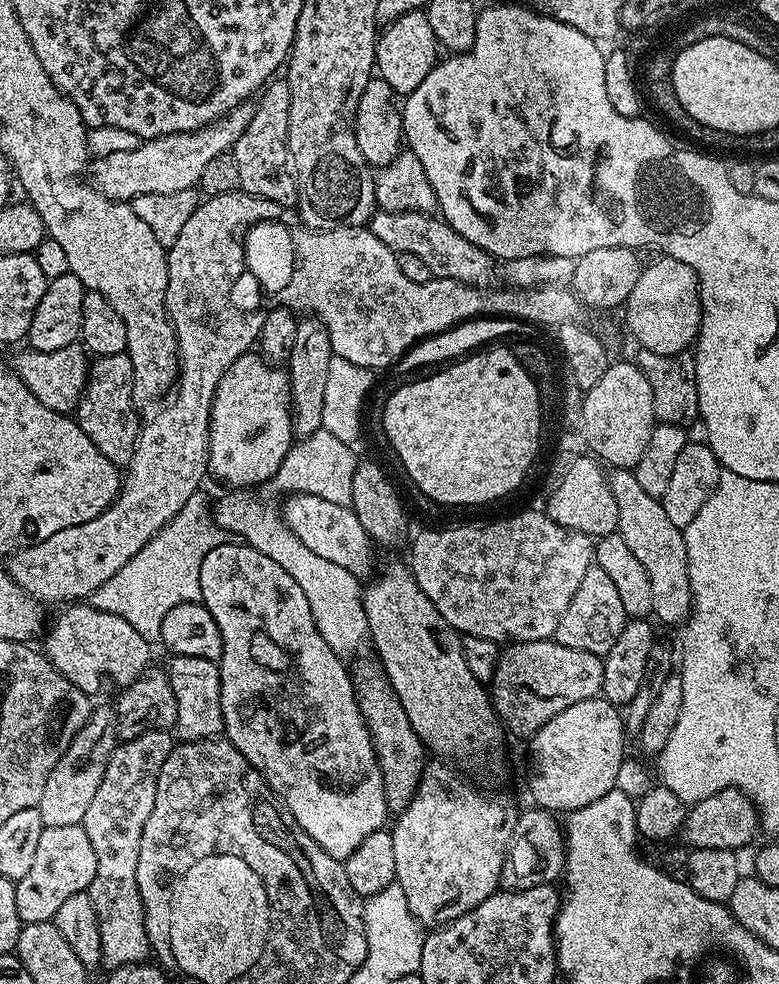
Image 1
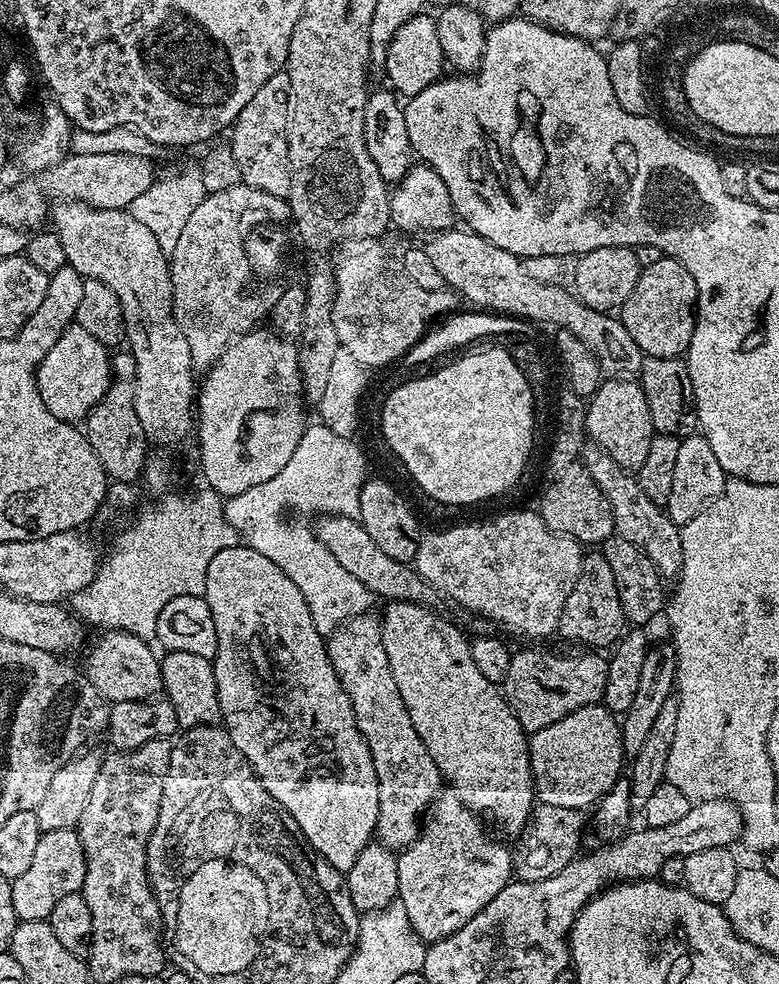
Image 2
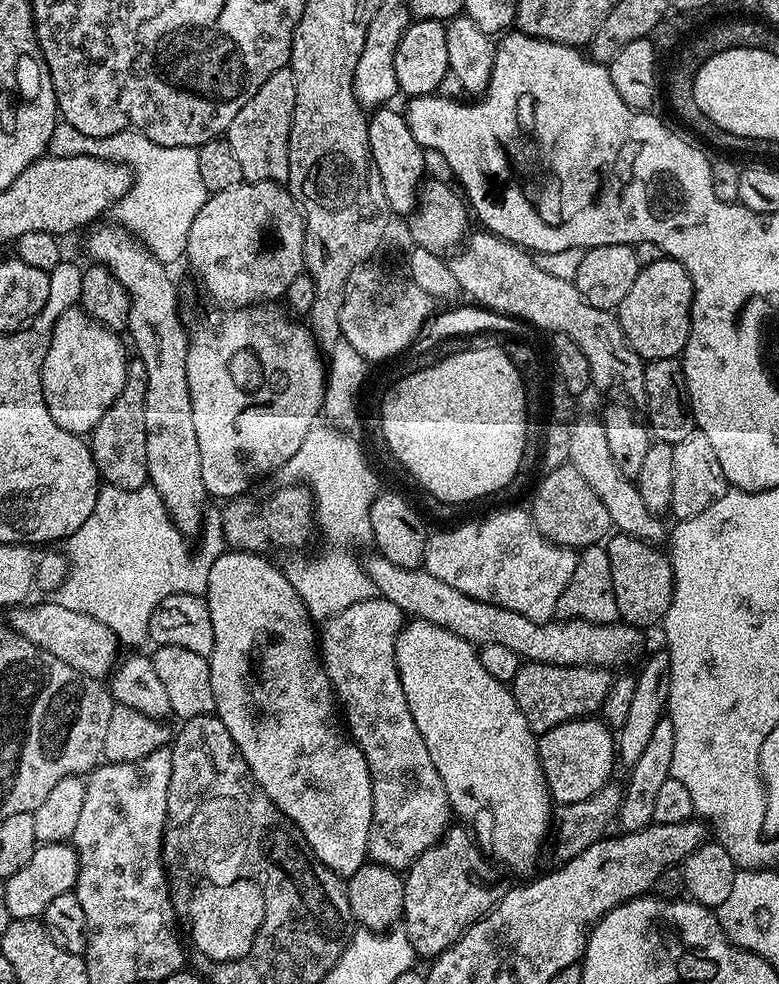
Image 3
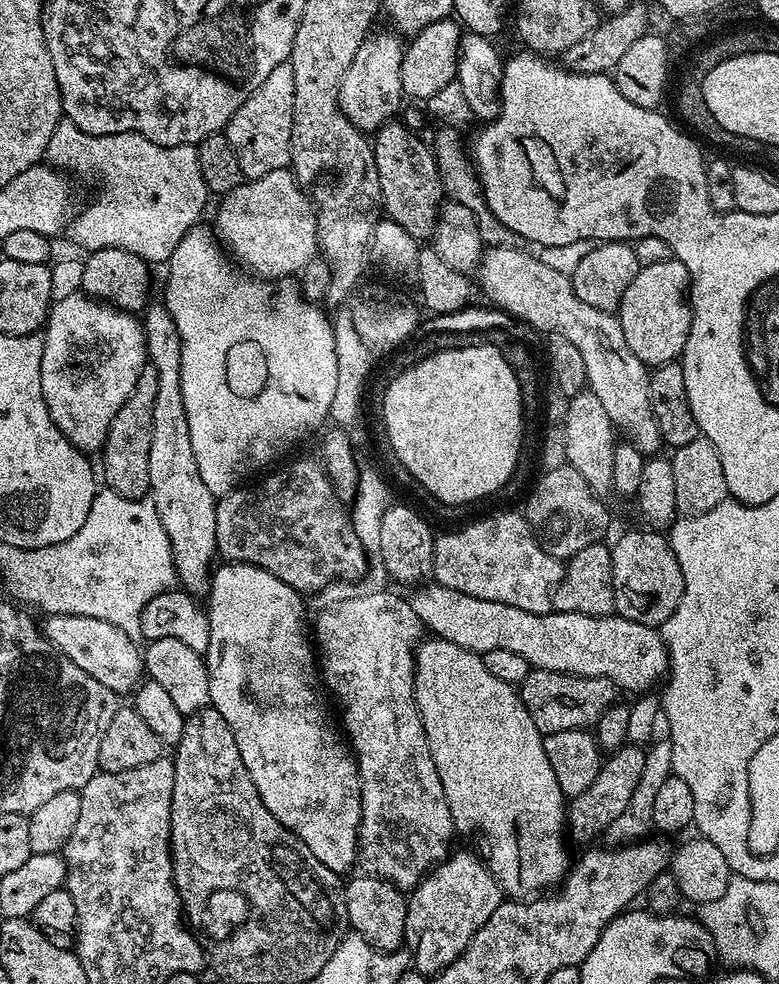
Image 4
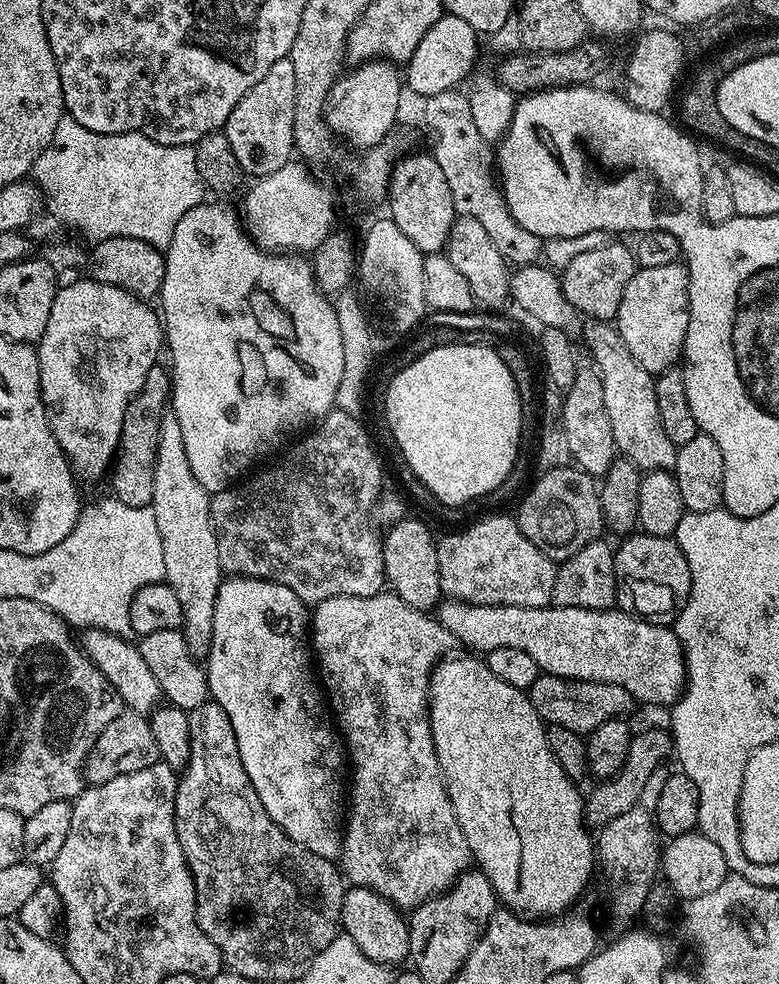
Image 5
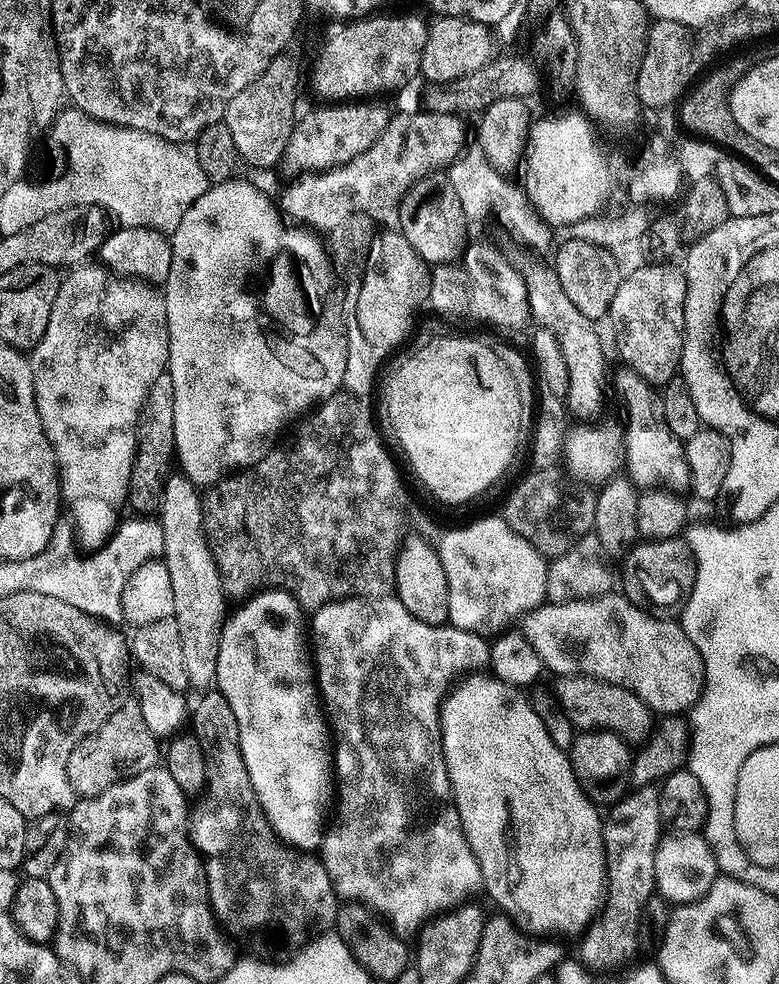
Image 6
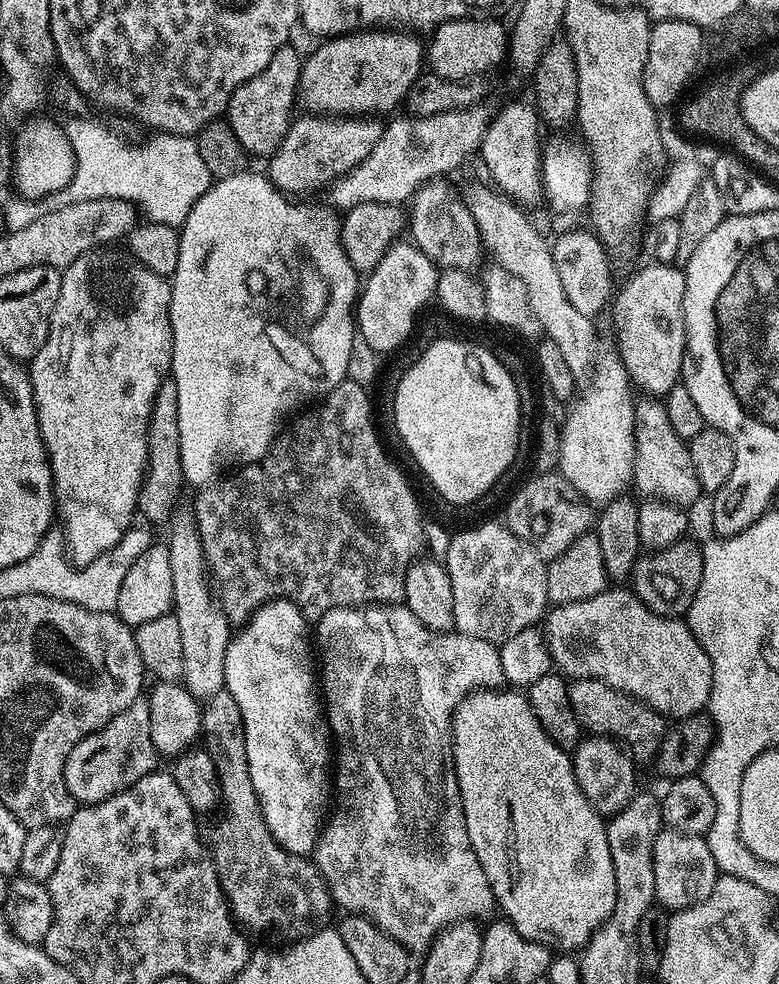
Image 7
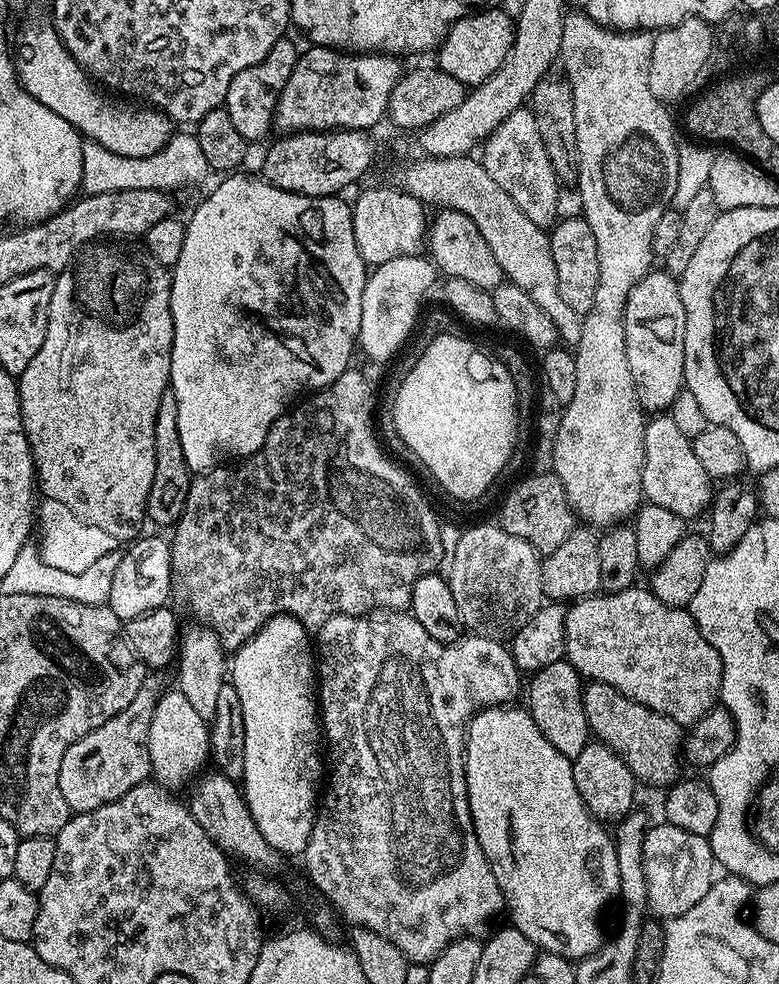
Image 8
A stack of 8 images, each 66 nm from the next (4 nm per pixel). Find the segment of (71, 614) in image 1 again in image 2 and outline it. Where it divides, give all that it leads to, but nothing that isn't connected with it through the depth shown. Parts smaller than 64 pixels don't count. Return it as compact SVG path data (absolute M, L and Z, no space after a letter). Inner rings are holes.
M104 630L99 633L96 645L89 647L86 675L104 699L117 704L127 700L151 700L163 689L160 673L160 656L152 653L153 645L129 632Z

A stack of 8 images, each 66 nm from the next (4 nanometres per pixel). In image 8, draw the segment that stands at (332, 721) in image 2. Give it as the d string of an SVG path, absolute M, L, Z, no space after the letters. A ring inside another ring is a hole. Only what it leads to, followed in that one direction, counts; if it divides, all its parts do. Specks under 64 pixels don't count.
M272 616L230 656L230 683L238 690L246 726L242 793L258 830L285 857L299 857L306 850L318 808L316 787L322 784L318 668L308 636L309 629L296 616Z

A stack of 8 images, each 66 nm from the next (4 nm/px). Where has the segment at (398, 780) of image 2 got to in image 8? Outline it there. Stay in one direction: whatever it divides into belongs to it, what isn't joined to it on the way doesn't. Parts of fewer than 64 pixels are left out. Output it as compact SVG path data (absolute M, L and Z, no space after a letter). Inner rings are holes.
M392 610L387 614L365 614L363 616L332 616L323 626L318 629L318 636L320 636L320 648L318 644L318 711L322 721L322 732L326 737L326 764L332 769L327 769L326 772L326 788L328 784L328 793L323 793L322 803L319 805L318 811L315 813L312 821L312 833L310 834L310 842L306 846L306 850L302 853L302 861L304 860L304 868L308 871L308 876L312 879L312 884L321 892L323 899L341 917L345 916L349 920L349 925L357 926L360 928L369 928L378 934L382 934L382 938L386 938L390 942L394 942L394 946L398 946L398 950L402 950L402 954L408 957L409 961L418 964L428 964L435 960L438 954L442 954L442 950L454 941L460 939L462 936L475 936L481 935L480 931L495 918L501 911L505 911L506 905L504 903L504 895L498 886L498 882L494 878L494 870L490 866L490 862L486 858L486 854L478 846L478 838L474 834L474 826L470 818L470 806L468 805L468 791L466 790L466 778L464 777L464 737L468 727L469 720L476 715L482 708L495 708L497 706L508 706L513 703L512 700L516 695L521 695L522 692L522 673L517 668L516 663L512 658L511 651L501 641L491 640L490 638L482 638L481 636L473 636L465 634L452 644L443 644L438 642L438 638L430 638L430 634L426 634L426 630L416 621L412 615L404 610Z

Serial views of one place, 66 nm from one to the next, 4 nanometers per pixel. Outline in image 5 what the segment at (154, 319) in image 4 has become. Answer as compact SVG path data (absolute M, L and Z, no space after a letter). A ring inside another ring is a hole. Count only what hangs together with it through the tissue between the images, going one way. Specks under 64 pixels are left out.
M165 414L162 426L158 430L158 454L154 466L154 498L151 505L154 522L158 522L158 534L162 534L162 554L166 562L164 580L178 594L178 602L182 602L186 646L190 646L190 654L197 658L207 657L214 634L214 602L218 598L222 573L218 562L218 542L212 525L212 496L194 478L194 470L190 470L190 462L186 462L186 442L182 442L182 426L178 426L178 418L173 414Z

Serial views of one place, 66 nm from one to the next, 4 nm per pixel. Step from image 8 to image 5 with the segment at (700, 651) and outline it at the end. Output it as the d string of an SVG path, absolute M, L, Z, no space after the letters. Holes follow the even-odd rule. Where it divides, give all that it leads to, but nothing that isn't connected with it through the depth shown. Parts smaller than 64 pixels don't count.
M451 598L441 599L438 605L438 619L441 626L450 630L454 638L461 644L465 644L465 649L471 650L476 654L487 654L490 650L498 650L498 646L514 646L514 650L526 650L534 662L538 662L541 673L549 676L561 676L567 680L589 680L590 682L606 682L614 686L622 686L631 694L633 701L644 704L665 704L671 706L684 695L684 686L688 682L688 671L684 661L684 648L680 640L676 637L675 631L671 627L663 624L652 624L644 620L641 616L632 616L628 612L620 611L619 607L611 608L558 608L549 606L546 608L527 608L526 606L486 606L485 604L467 604L465 600L453 600Z

